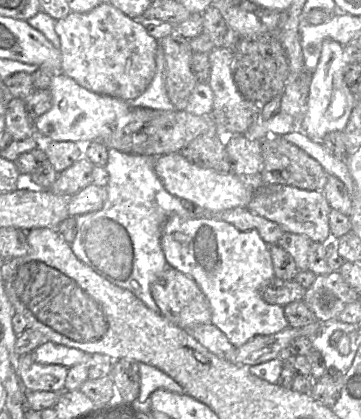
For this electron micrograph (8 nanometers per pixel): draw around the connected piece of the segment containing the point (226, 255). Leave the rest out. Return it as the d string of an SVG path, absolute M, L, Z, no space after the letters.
M173 215L166 220L161 233L161 247L168 263L191 277L207 297L211 323L218 327L236 348L259 335L272 335L289 326L281 305L265 302L260 289L273 277L274 271L267 243L255 230L240 231L232 224L214 218L192 219Z

